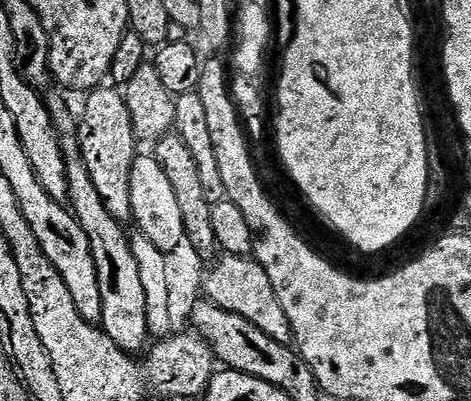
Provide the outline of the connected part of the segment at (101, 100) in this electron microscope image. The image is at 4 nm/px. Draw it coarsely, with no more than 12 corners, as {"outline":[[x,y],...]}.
{"outline":[[86,94],[77,137],[89,179],[132,220],[135,124],[126,96]]}

